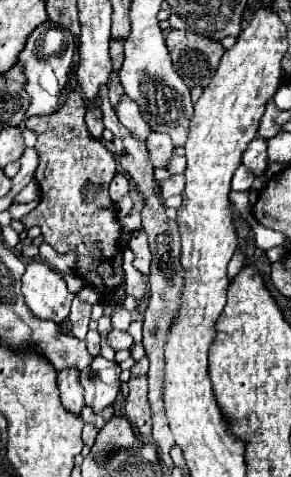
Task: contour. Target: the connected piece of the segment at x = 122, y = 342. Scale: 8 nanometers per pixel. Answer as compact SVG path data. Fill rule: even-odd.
M112 330L106 340L108 340L108 344L110 344L116 352L118 352L118 350L128 350L128 348L134 344L132 336L130 336L128 332L124 332L124 330Z

